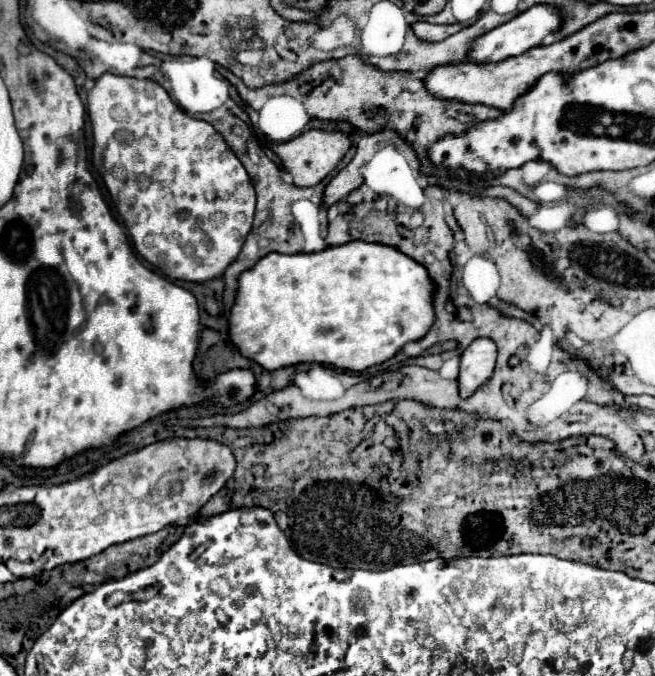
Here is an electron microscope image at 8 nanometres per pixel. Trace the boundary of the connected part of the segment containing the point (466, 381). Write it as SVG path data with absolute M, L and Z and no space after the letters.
M488 338L474 340L462 352L458 376L462 398L468 398L474 390L478 390L492 376L494 366L496 366L496 342Z

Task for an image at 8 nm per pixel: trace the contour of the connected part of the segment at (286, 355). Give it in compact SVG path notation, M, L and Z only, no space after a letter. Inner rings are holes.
M348 242L342 246L330 246L322 252L314 252L314 254L268 254L262 260L258 260L258 264L252 270L246 270L240 276L240 288L238 288L238 296L236 296L236 304L230 310L230 334L232 334L232 342L238 346L238 350L242 352L242 356L258 362L262 368L266 370L278 370L284 366L292 366L292 364L300 364L300 362L318 362L318 364L330 364L342 370L352 370L352 372L362 372L370 366L382 364L386 360L390 360L394 354L398 354L402 350L404 344L408 342L416 342L420 338L426 336L428 328L432 328L436 314L434 314L434 282L426 270L426 266L422 266L420 262L412 260L410 256L404 256L402 252L396 252L396 248L386 246L386 244L376 244L376 242Z

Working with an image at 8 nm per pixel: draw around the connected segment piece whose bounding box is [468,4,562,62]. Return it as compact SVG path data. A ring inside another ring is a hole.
M536 4L536 6L528 8L526 12L514 16L510 22L494 28L494 30L490 30L488 34L484 34L480 38L476 38L474 44L472 44L472 50L468 54L468 60L472 60L472 62L500 62L504 58L524 54L526 50L540 46L542 40L548 34L558 32L560 28L562 28L560 8L550 6L550 4Z

